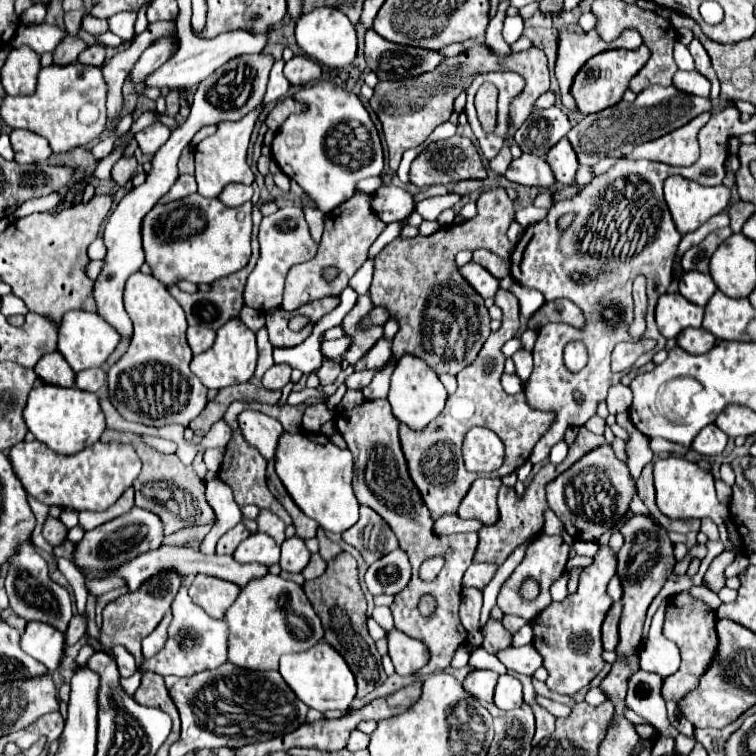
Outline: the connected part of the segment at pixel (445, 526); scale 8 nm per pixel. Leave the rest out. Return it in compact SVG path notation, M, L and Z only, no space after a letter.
M456 513L445 514L433 524L433 534L435 536L447 536L447 534L455 534L455 532L477 533L477 530L483 526L484 524L479 520L461 520Z

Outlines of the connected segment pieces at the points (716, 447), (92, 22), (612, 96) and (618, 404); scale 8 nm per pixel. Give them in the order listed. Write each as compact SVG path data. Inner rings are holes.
M715 424L705 426L691 444L691 448L703 456L717 456L725 450L725 446L727 446L727 436Z
M85 16L81 28L87 30L89 34L103 34L103 32L109 30L109 22L107 20L97 20L93 16Z
M645 46L637 50L605 50L589 58L589 62L585 62L585 66L581 66L581 70L577 72L577 78L573 80L571 86L571 94L577 102L577 112L593 114L617 104L623 98L625 90L629 88L629 80L645 66L647 60L649 50Z
M615 384L609 388L607 394L607 406L611 414L619 414L619 412L627 412L631 406L631 390L623 384Z

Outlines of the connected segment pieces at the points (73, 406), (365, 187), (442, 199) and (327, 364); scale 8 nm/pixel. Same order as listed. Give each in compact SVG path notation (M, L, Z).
M53 384L35 386L29 392L23 418L29 432L57 454L77 454L83 448L97 442L101 432L105 430L105 418L99 406L99 396L93 392L77 390L75 386L71 388L61 388Z
M380 176L371 177L364 180L361 180L356 185L356 190L365 192L365 193L373 193L377 188L383 185L383 180Z
M445 194L445 196L431 196L431 198L425 198L421 202L417 202L415 210L423 216L423 220L437 220L437 216L445 210L445 208L451 208L459 202L459 196L457 194Z
M323 360L323 366L321 366L321 370L317 370L315 374L321 378L321 384L333 384L335 382L335 378L341 372L341 365L333 362L333 360Z

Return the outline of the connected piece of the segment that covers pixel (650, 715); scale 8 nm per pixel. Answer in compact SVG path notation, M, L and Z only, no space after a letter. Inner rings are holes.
M645 670L635 672L635 676L629 680L627 706L643 716L649 724L653 724L659 736L675 738L679 732L667 720L667 710L659 692L659 684L661 680L655 674Z

